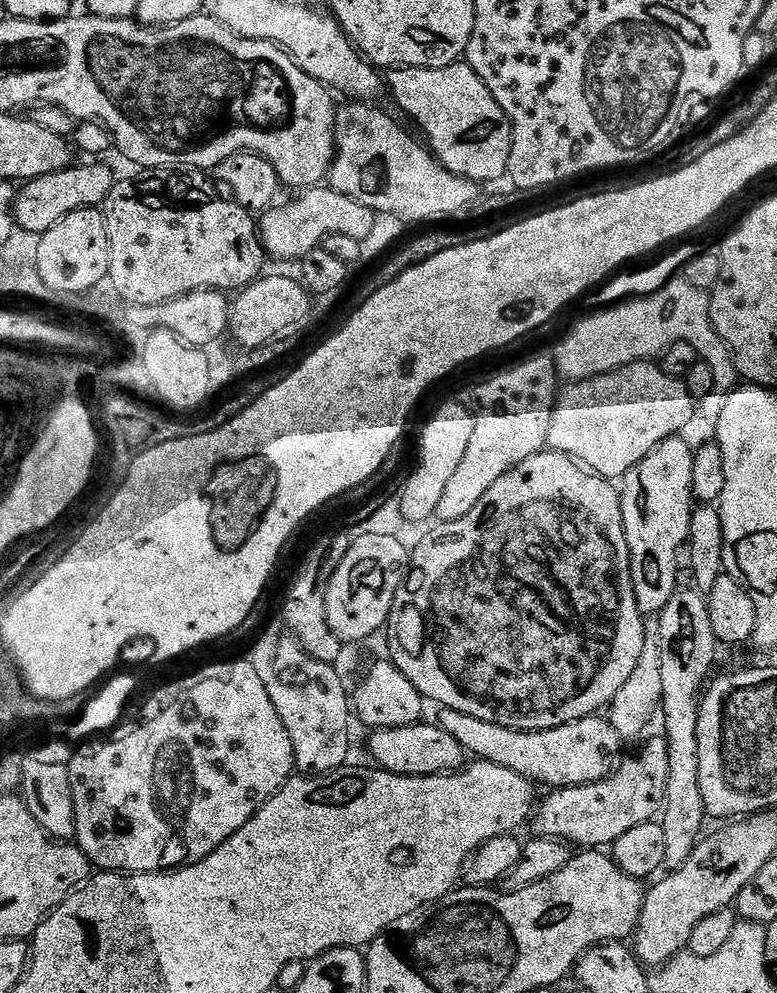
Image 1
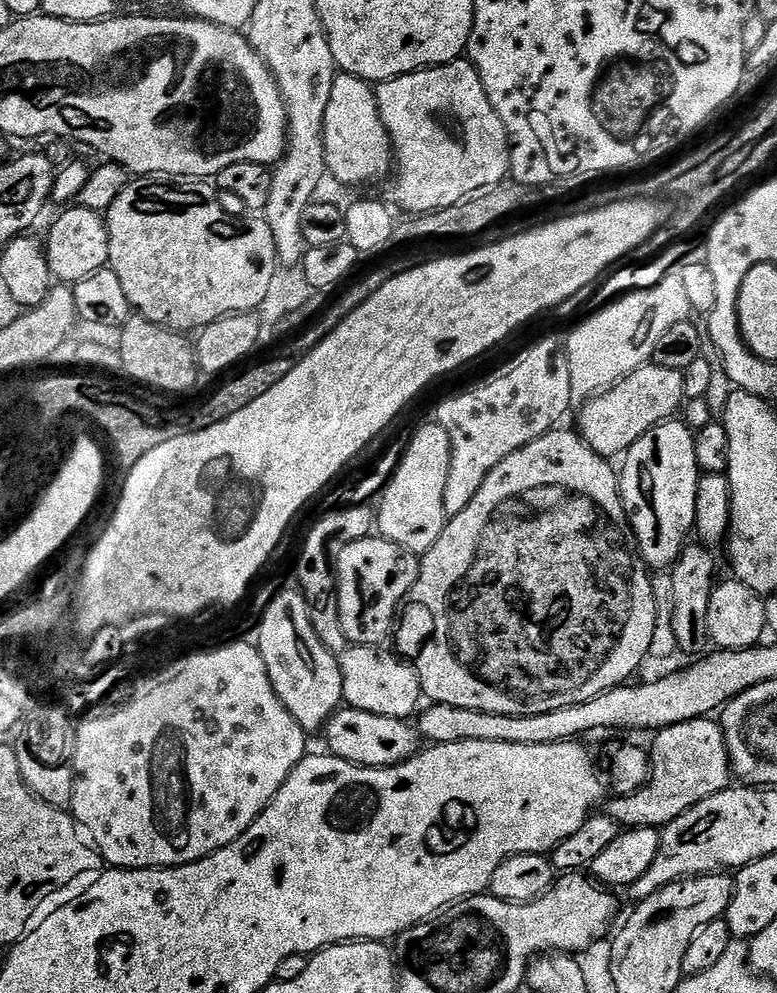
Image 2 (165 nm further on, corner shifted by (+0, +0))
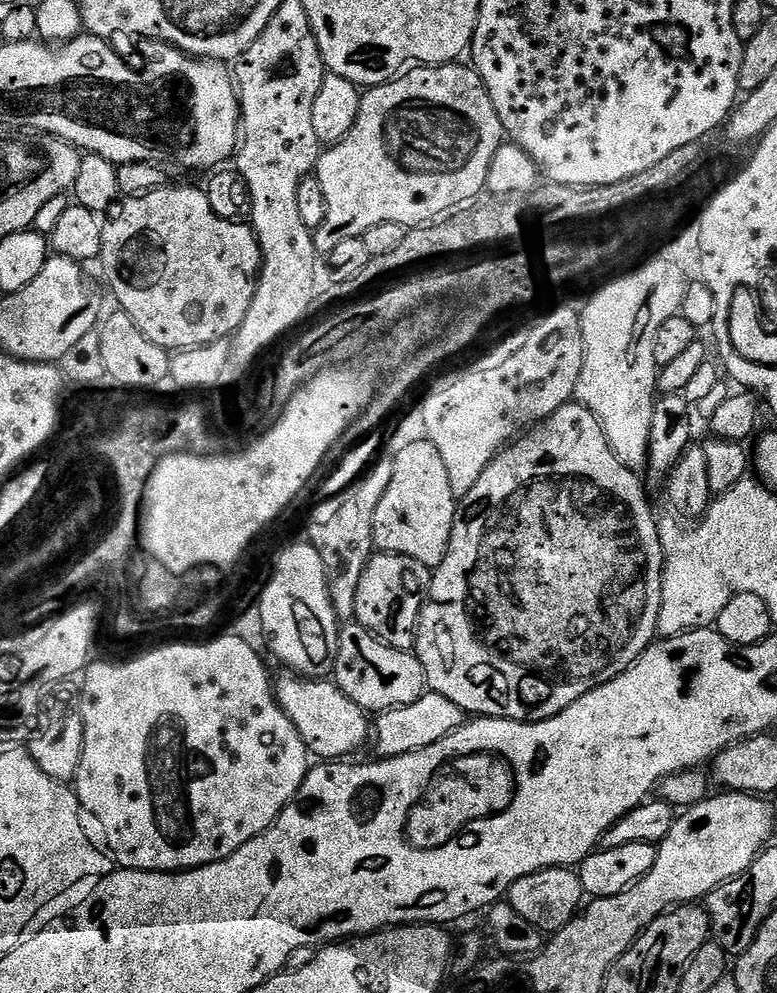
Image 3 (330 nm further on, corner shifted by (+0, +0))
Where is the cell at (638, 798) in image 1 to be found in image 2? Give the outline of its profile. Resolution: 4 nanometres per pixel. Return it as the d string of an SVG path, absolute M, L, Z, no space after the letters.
M712 718L687 720L678 722L674 726L666 726L655 733L650 747L650 763L652 773L648 776L648 782L634 794L629 796L616 796L607 801L607 815L613 816L619 822L621 829L629 828L655 828L663 829L665 824L674 822L686 810L690 810L698 802L710 798L714 794L723 792L729 787L733 779L732 763L728 760L728 751L724 741L724 731L719 723Z

